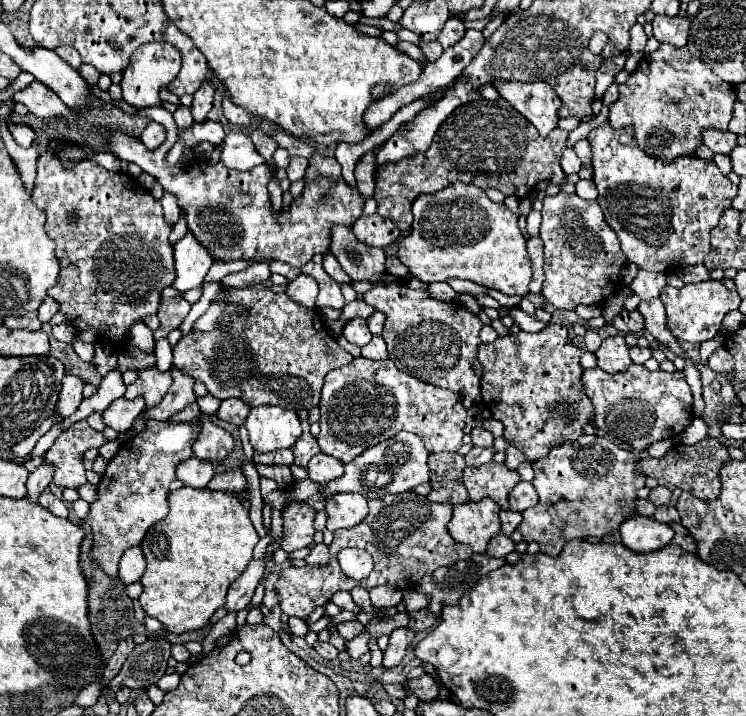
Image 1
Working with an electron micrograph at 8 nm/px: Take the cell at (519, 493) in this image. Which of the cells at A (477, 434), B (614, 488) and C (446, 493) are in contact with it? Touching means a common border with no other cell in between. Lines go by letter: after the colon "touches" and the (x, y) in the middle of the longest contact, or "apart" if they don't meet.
A: apart
B: touches (537, 496)
C: apart

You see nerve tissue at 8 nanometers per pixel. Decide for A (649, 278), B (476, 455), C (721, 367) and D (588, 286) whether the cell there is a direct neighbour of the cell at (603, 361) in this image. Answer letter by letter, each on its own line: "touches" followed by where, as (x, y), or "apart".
A: apart
B: apart
C: apart
D: apart

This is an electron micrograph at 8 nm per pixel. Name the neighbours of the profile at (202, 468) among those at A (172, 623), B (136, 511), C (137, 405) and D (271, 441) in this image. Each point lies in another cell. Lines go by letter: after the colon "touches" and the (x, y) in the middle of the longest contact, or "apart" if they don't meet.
A: touches (194, 487)
B: touches (179, 463)
C: apart
D: apart

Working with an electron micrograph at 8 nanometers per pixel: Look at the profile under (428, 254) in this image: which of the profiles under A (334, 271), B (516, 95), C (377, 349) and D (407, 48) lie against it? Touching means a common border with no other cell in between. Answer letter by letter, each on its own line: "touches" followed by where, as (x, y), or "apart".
A: apart
B: apart
C: apart
D: apart

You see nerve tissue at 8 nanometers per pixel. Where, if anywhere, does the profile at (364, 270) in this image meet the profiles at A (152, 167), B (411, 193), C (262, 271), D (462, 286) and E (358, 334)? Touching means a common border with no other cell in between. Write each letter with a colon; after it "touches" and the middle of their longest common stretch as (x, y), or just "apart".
A: touches (332, 230)
B: apart
C: apart
D: apart
E: apart

